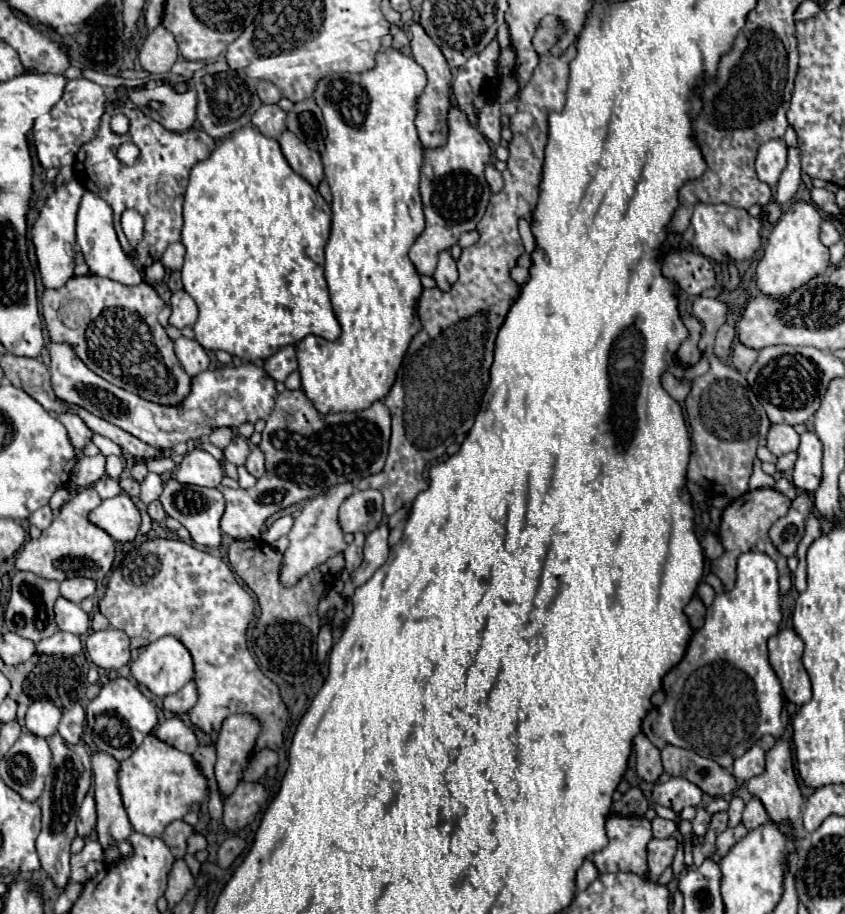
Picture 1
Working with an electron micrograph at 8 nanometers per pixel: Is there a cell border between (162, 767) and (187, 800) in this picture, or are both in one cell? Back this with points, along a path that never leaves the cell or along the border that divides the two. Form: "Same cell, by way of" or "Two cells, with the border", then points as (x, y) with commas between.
Same cell, by way of (188, 768)

